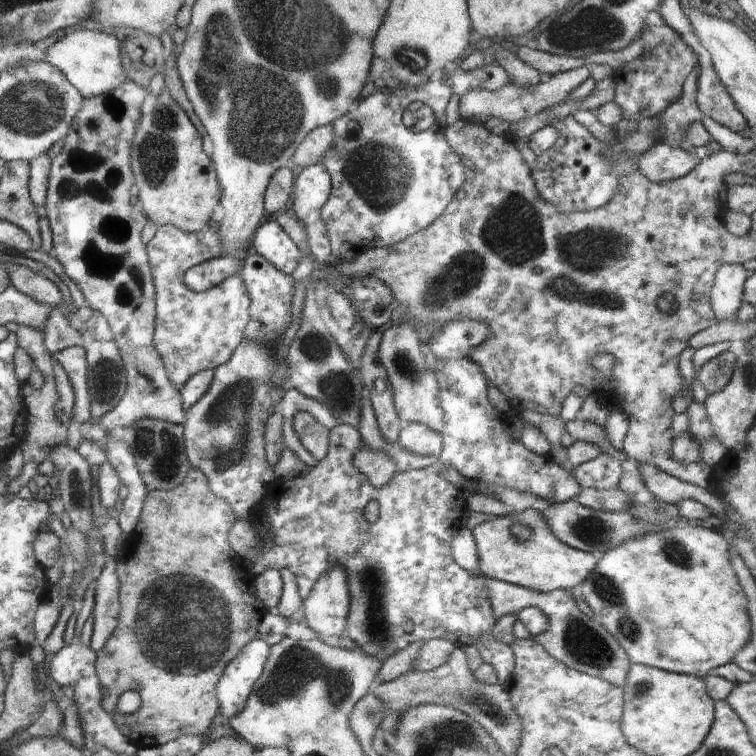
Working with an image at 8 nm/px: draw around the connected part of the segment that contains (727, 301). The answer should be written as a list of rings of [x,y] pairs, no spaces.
[[[722,264],[708,296],[716,322],[734,320],[743,304],[743,287],[746,270],[742,265]]]

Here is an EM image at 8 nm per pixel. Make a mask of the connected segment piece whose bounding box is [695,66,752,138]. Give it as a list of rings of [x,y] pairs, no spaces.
[[[712,66],[700,68],[696,101],[698,109],[718,124],[724,124],[732,132],[750,138],[752,132],[744,116],[737,110],[724,84]]]

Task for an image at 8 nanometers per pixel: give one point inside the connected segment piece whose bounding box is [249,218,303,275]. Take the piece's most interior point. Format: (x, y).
(270, 241)

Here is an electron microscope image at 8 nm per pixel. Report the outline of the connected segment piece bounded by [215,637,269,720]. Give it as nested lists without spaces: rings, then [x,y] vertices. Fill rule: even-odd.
[[[257,637],[225,667],[215,690],[219,712],[229,720],[244,709],[268,656],[269,645]]]

